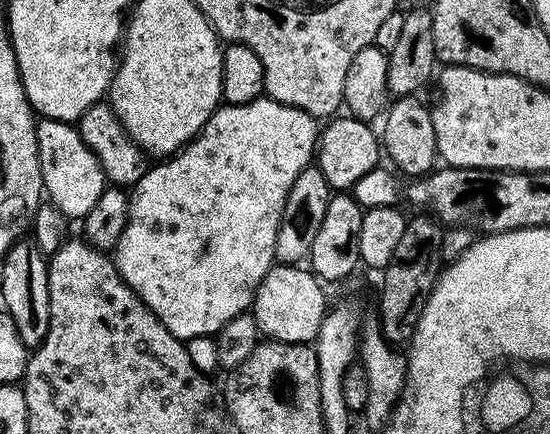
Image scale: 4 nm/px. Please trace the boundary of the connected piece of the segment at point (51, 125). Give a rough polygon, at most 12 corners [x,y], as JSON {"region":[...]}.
{"region":[[74,123],[36,127],[41,184],[66,219],[84,220],[107,187]]}

